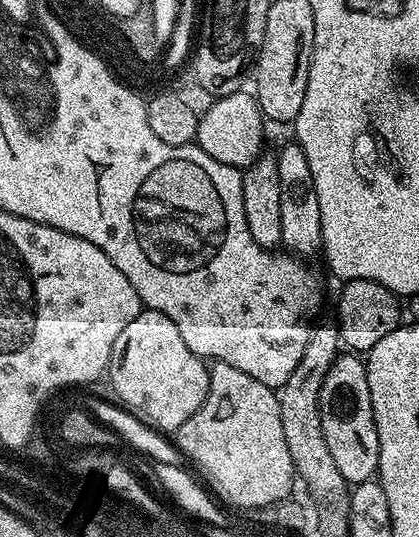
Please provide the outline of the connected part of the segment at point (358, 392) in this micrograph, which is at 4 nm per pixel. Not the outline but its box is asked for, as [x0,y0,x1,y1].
[318,351,380,486]

